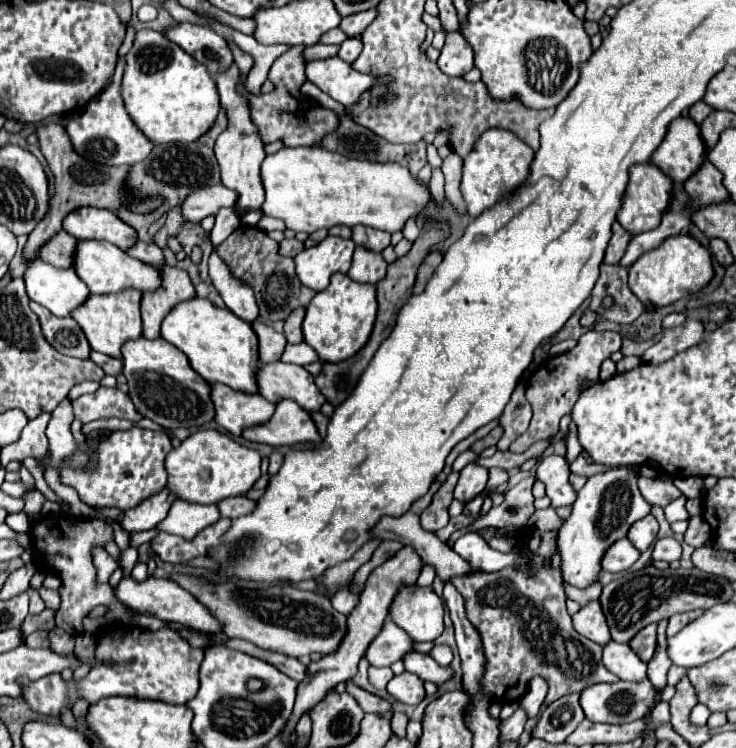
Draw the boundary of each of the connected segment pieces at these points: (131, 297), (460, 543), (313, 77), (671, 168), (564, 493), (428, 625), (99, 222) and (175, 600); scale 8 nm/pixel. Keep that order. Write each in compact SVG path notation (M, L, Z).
M126 288L118 294L98 294L90 296L86 304L80 304L72 310L72 318L80 324L86 338L90 340L92 350L120 358L120 348L126 340L136 340L142 336L142 320L140 320L140 290Z
M466 534L466 536L458 538L456 544L452 546L452 550L456 554L460 554L474 570L478 568L480 572L496 572L496 570L502 570L512 564L518 568L518 564L522 564L522 560L526 560L524 554L520 554L520 552L502 554L502 552L492 550L480 534Z
M338 56L326 60L314 60L306 64L306 78L322 92L332 96L344 108L358 102L358 96L376 82L390 82L388 78L374 78L370 74L356 72L348 62Z
M680 116L668 126L660 148L652 154L650 162L676 182L686 182L706 158L700 126L690 116Z
M546 456L540 460L536 478L546 484L546 494L552 500L552 508L572 506L576 502L576 490L570 484L570 466L564 456Z
M402 588L390 608L390 618L414 642L434 642L444 632L444 602L432 588Z
M90 206L72 210L64 218L62 228L70 232L74 238L106 240L122 250L130 248L130 244L138 240L136 232L128 224L124 224L112 210L100 210Z
M122 578L122 582L114 588L118 600L122 600L126 606L134 608L136 612L144 614L144 616L156 616L164 622L176 622L188 628L194 628L198 632L208 632L208 634L218 634L222 632L222 622L218 622L210 610L198 602L198 598L194 594L190 594L188 590L184 590L180 584L172 582L172 580L158 580L158 578L148 578L144 582L136 582L132 578Z

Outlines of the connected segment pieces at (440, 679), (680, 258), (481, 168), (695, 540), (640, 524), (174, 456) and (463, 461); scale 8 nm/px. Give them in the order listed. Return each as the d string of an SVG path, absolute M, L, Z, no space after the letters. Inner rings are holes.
M410 652L410 656L404 660L404 666L408 672L418 674L424 682L434 682L436 686L442 686L454 676L454 670L450 666L440 666L430 658L430 654L422 652Z
M674 234L666 238L658 248L642 254L628 268L628 286L638 296L638 300L648 306L668 306L688 294L698 292L712 280L712 256L710 252L690 234Z
M490 128L482 132L470 154L464 158L464 166L462 166L460 190L466 202L468 216L470 218L480 216L486 208L494 206L504 194L508 194L518 184L522 184L530 174L532 158L534 158L534 150L528 148L528 144L524 144L514 132L504 128Z
M694 516L688 522L688 530L684 534L684 540L686 540L686 544L698 548L698 546L705 544L706 540L711 537L711 534L711 527L706 520L702 516Z
M648 514L646 518L638 520L630 532L628 532L628 540L634 544L634 548L638 552L644 552L654 540L656 540L656 534L658 534L658 522L652 514Z
M200 430L166 456L170 490L186 502L218 504L218 500L248 492L260 478L260 454L218 430Z
M468 449L461 453L452 465L453 471L460 472L468 463L475 461L478 455Z

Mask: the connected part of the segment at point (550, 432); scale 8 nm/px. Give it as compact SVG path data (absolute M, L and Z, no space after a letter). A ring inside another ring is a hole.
M588 330L580 336L574 350L542 362L538 366L538 370L530 376L528 388L526 388L526 398L534 410L530 428L516 442L512 442L510 452L526 452L534 442L538 442L546 436L556 436L560 418L572 412L572 406L576 404L576 400L580 396L580 384L584 380L596 380L598 372L600 372L600 364L606 358L610 358L614 352L618 352L620 346L622 346L622 336L618 332Z

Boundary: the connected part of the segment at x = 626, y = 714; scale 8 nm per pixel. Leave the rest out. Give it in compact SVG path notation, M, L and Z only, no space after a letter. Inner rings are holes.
M650 680L630 684L594 684L580 694L580 706L588 720L606 724L626 724L640 720L648 706L654 704L654 688Z

